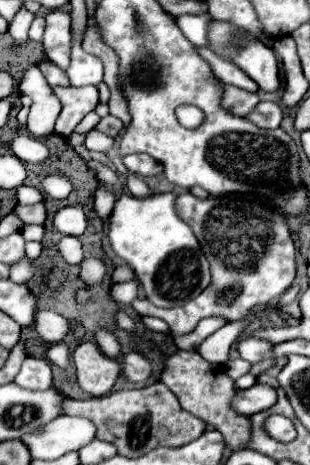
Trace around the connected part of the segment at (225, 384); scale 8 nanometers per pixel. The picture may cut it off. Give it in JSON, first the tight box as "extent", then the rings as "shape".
{"extent":[159,350,249,448],"shape":[[[179,350],[173,356],[169,356],[165,360],[165,368],[161,372],[159,378],[181,402],[183,410],[191,412],[193,416],[201,418],[205,424],[213,426],[215,430],[219,430],[225,438],[225,442],[231,448],[243,448],[245,442],[249,440],[249,418],[239,416],[233,412],[231,408],[231,398],[235,394],[235,384],[233,380],[225,374],[223,368],[213,368],[211,364],[207,364],[197,352],[187,352],[187,350]]]}

